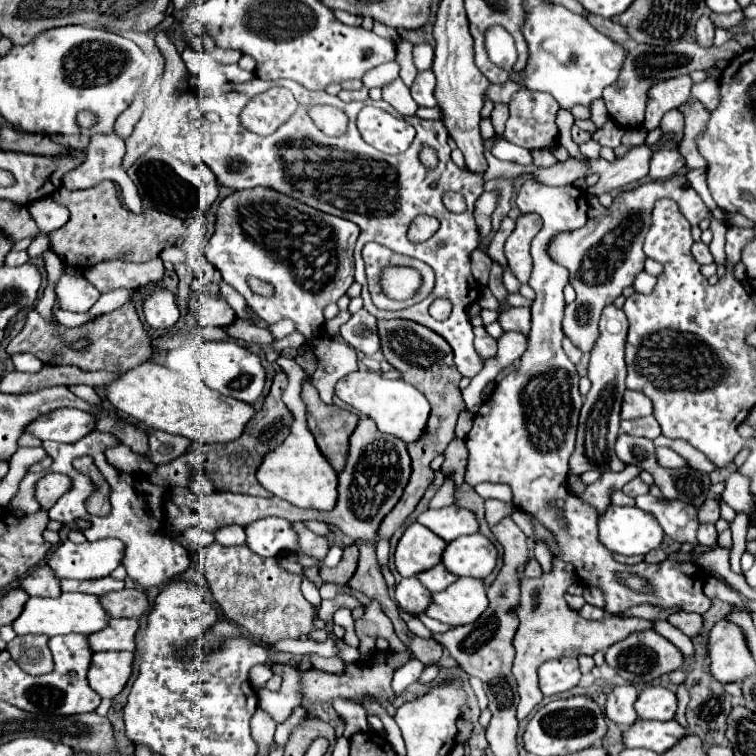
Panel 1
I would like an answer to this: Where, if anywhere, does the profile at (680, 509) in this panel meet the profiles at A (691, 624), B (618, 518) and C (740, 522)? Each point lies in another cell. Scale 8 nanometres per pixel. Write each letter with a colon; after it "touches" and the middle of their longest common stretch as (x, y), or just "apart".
A: apart
B: touches (654, 518)
C: apart

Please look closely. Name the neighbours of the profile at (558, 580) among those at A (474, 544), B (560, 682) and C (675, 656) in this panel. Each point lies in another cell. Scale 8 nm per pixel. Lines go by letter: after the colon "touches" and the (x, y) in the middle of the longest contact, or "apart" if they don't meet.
A: apart
B: touches (545, 662)
C: touches (614, 643)

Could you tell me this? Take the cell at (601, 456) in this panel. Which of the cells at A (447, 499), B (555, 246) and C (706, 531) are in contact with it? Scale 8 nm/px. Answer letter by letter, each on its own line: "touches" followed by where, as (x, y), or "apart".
A: apart
B: touches (597, 325)
C: apart

